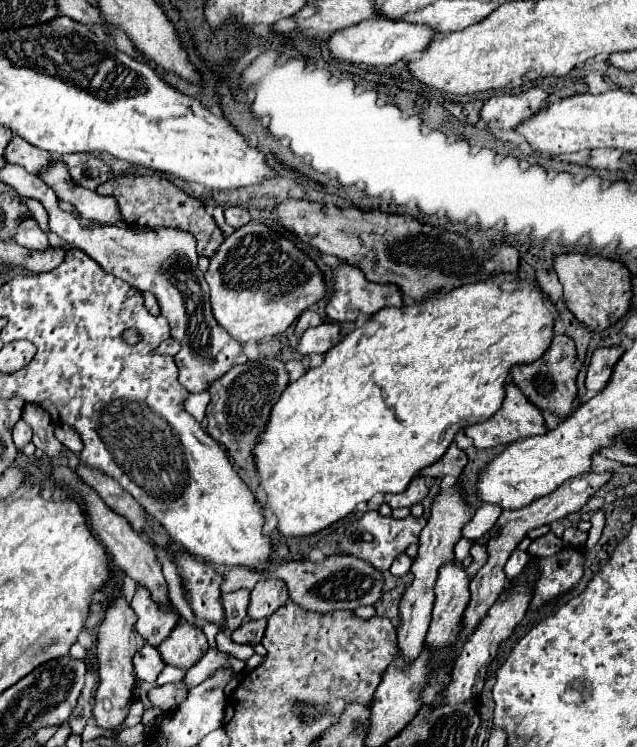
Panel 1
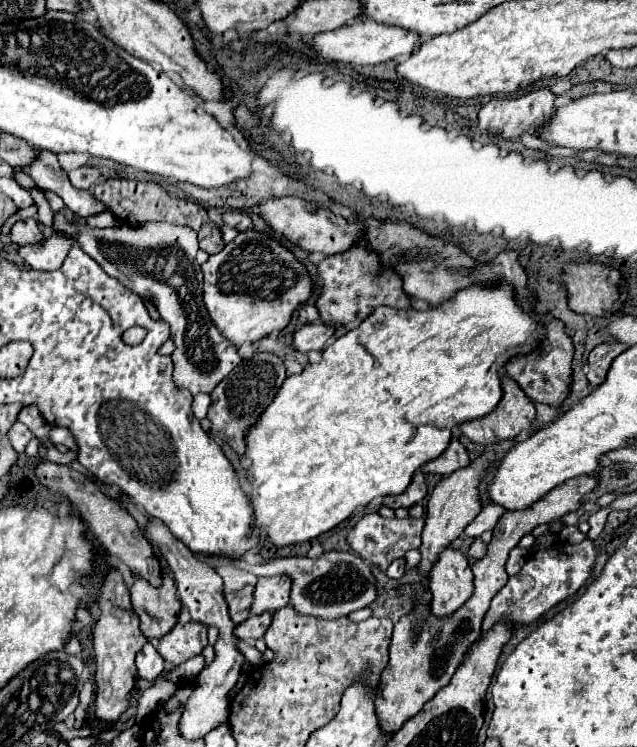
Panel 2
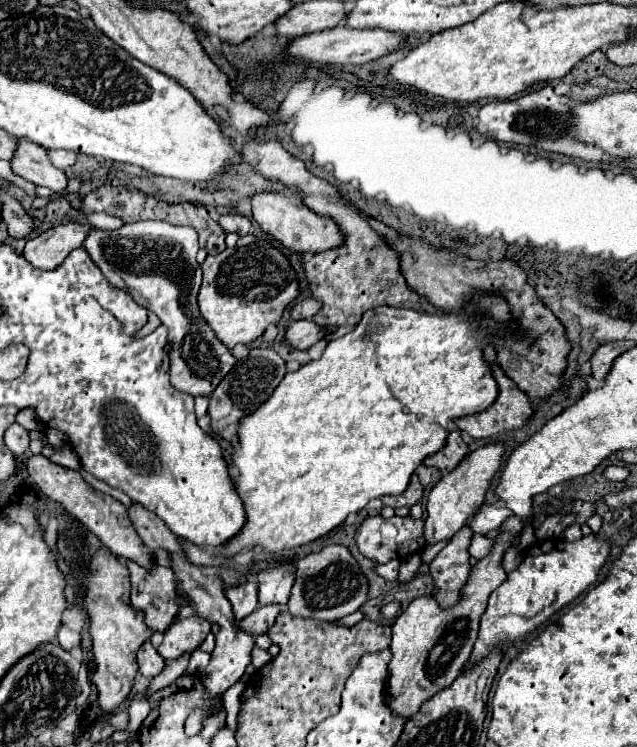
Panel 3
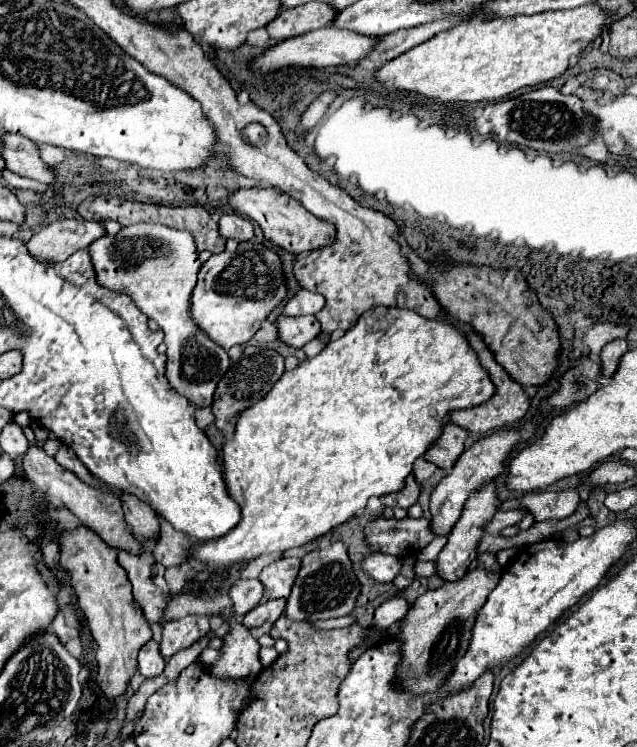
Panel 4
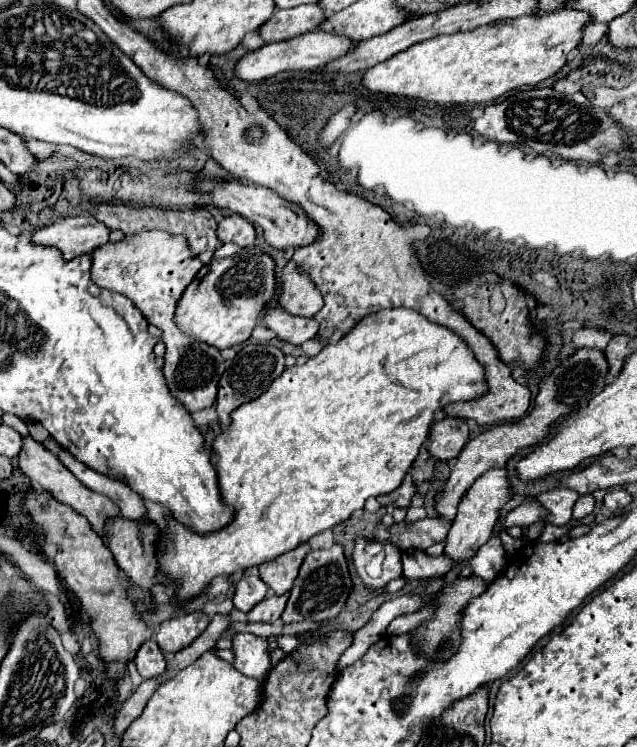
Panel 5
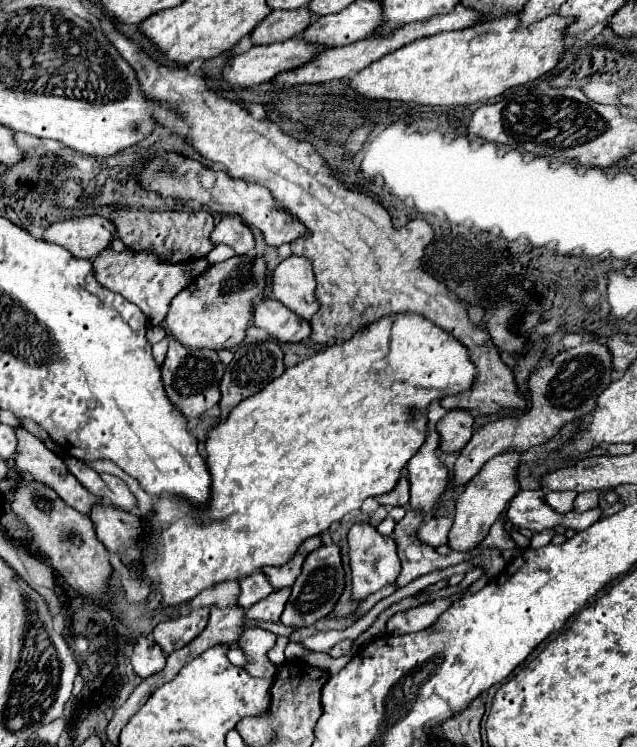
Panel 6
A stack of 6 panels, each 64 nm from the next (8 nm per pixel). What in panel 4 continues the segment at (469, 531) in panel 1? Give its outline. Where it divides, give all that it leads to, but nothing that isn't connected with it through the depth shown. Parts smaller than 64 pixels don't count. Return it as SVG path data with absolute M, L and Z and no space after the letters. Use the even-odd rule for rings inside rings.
M524 508L508 510L508 512L498 510L498 512L494 514L494 518L488 522L486 532L488 532L488 534L492 534L492 536L500 536L500 532L502 532L504 528L514 526L514 524L520 524L520 522L522 522L522 518L524 518L524 514L526 514L526 510L524 510Z

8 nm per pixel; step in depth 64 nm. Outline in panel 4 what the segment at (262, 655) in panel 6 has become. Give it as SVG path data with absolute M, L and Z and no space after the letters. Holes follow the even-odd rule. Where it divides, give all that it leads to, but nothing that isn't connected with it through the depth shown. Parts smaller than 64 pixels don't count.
M224 612L224 618L230 622L232 632L224 638L222 658L212 664L212 672L220 678L246 678L246 676L258 676L260 670L264 670L264 664L260 664L260 644L252 636L248 628L234 622L228 612Z

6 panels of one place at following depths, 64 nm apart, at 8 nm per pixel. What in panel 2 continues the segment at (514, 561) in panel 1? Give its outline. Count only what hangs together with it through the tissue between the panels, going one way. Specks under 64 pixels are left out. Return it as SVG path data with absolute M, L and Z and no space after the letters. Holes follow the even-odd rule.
M512 548L510 550L510 556L508 556L508 560L506 560L506 572L512 576L512 574L518 574L520 572L520 568L522 568L522 564L526 562L526 550L522 550L522 548Z

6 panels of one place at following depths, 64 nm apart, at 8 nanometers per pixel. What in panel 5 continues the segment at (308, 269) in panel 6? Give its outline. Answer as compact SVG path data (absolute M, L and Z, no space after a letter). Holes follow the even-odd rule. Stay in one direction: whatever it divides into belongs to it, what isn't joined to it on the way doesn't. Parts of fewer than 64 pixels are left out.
M288 262L280 276L278 302L294 316L310 318L322 308L322 294L296 262Z

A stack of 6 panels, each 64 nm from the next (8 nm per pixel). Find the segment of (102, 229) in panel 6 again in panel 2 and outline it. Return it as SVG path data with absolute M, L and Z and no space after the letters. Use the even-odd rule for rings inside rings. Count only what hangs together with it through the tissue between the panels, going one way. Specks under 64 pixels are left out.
M56 232L50 238L40 240L40 244L26 244L20 246L20 256L28 266L34 270L56 270L62 266L66 254L76 242L64 232Z

